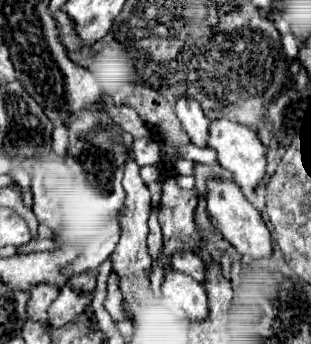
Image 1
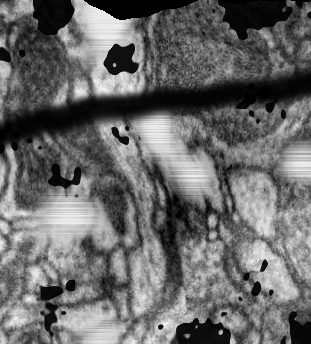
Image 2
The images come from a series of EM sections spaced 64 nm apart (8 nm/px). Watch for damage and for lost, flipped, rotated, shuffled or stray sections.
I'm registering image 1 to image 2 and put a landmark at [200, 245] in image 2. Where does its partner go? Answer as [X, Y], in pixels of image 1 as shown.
[177, 189]

